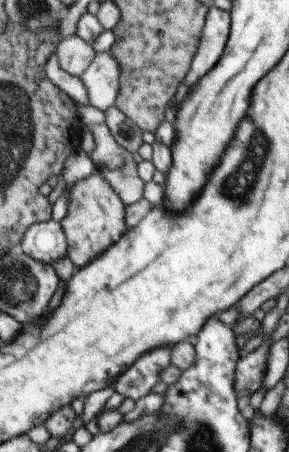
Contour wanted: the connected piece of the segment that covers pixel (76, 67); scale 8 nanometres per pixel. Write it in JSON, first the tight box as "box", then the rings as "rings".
{"box":[56,35,96,77],"rings":[[[73,35],[58,42],[56,56],[64,72],[70,76],[79,77],[93,62],[96,52],[85,40]]]}

